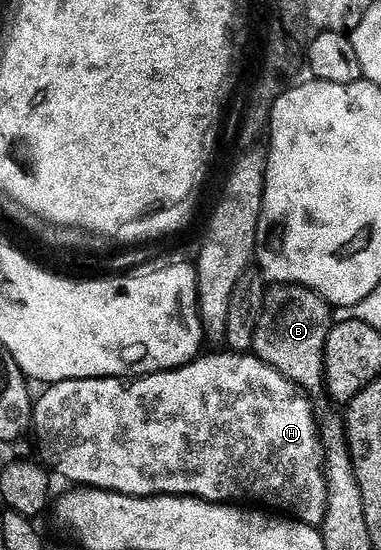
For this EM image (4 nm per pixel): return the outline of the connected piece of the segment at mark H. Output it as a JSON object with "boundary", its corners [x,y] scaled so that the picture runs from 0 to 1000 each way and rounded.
{"boundary":[[[598,635],[583,636],[583,645],[530,644],[491,662],[488,667],[462,667],[454,675],[420,675],[404,682],[373,682],[367,689],[331,695],[325,689],[178,689],[152,696],[126,698],[105,720],[94,720],[87,736],[84,789],[97,789],[97,813],[108,818],[105,840],[142,865],[163,864],[184,871],[184,880],[215,885],[257,885],[273,893],[299,893],[325,900],[449,900],[457,898],[454,862],[475,849],[478,887],[496,889],[507,878],[507,856],[551,856],[528,871],[525,898],[551,909],[622,911],[633,893],[654,907],[696,925],[714,925],[748,940],[766,940],[777,949],[803,951],[811,958],[840,960],[861,925],[861,889],[853,873],[856,822],[848,805],[832,800],[832,762],[822,756],[822,740],[808,733],[777,698],[748,689],[711,664],[701,664],[661,642],[622,644]]]}

